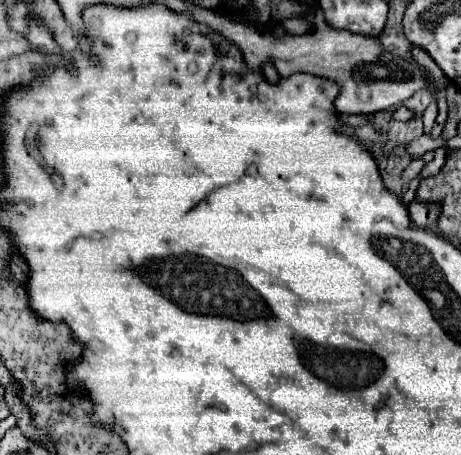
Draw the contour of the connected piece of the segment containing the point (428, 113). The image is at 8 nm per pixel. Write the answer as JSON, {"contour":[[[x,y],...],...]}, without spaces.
{"contour":[[[430,104],[426,110],[421,114],[422,122],[424,122],[424,134],[432,132],[432,124],[436,120],[436,104]]]}

